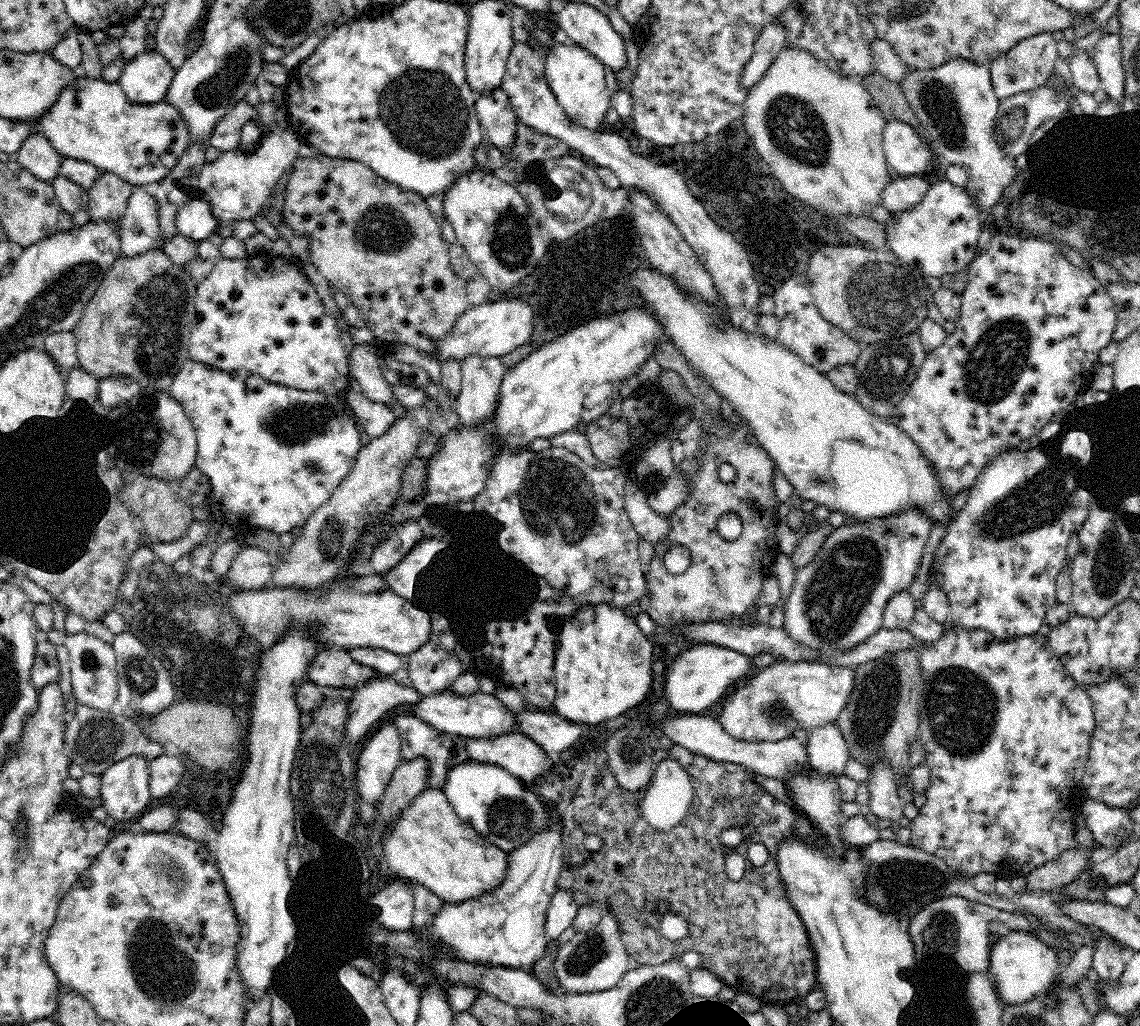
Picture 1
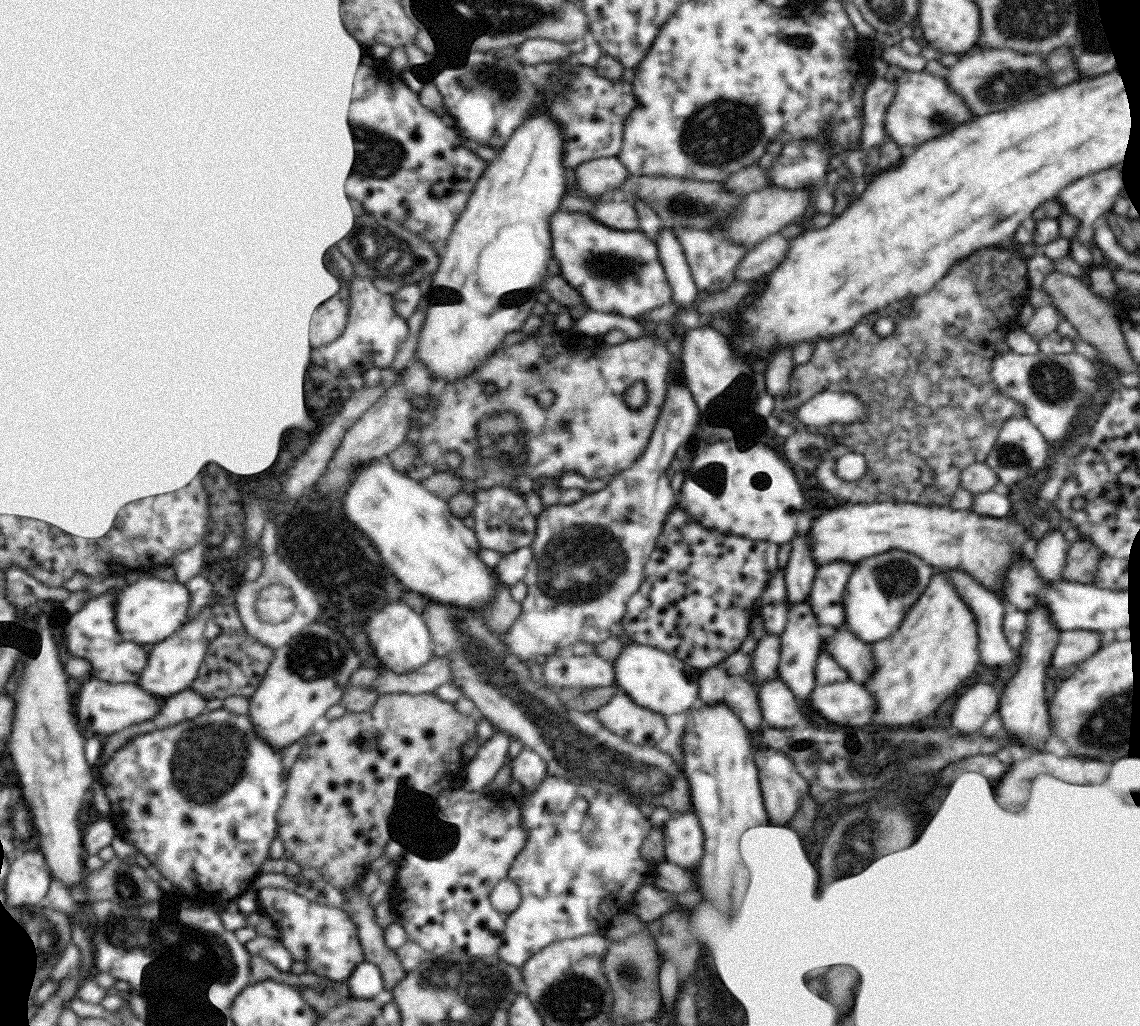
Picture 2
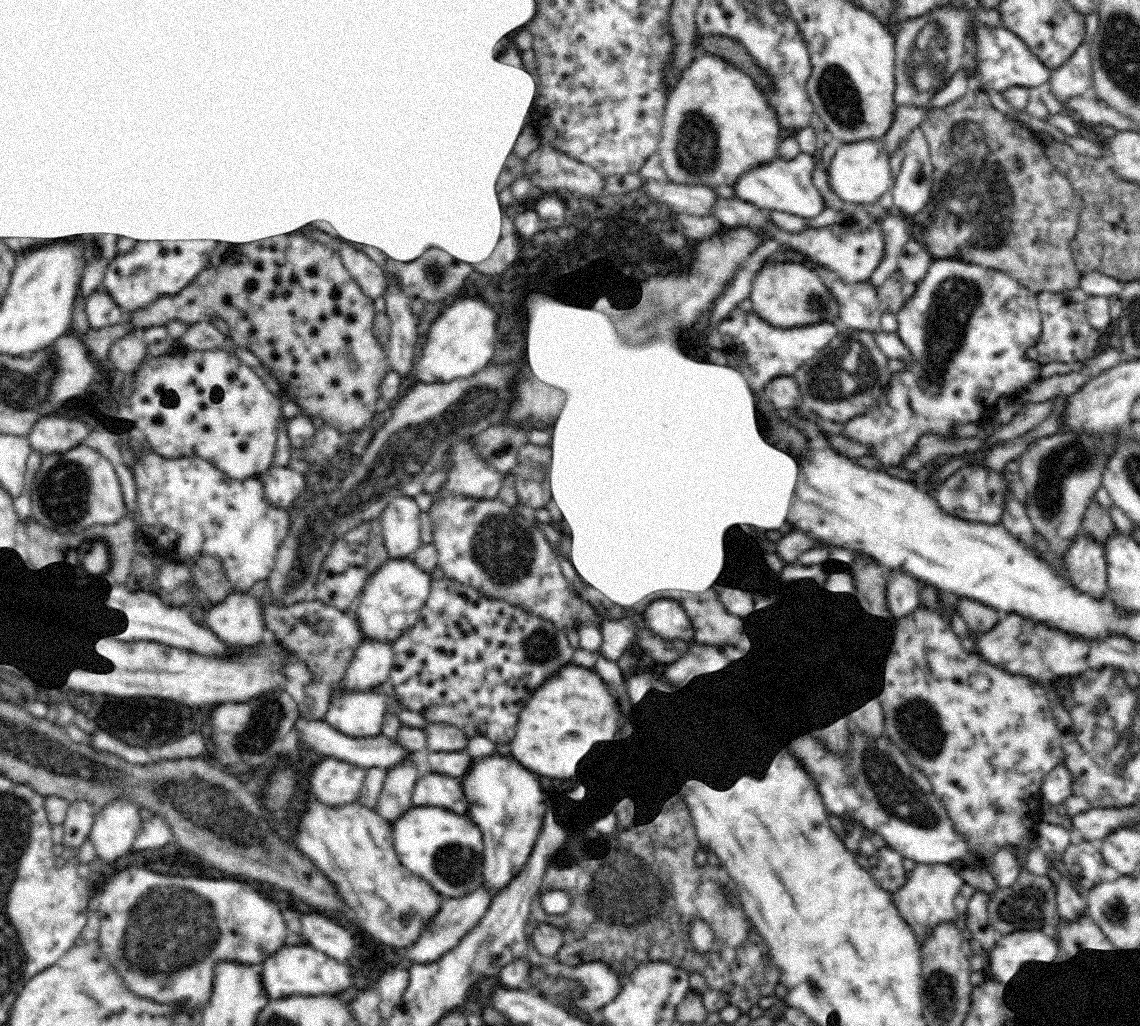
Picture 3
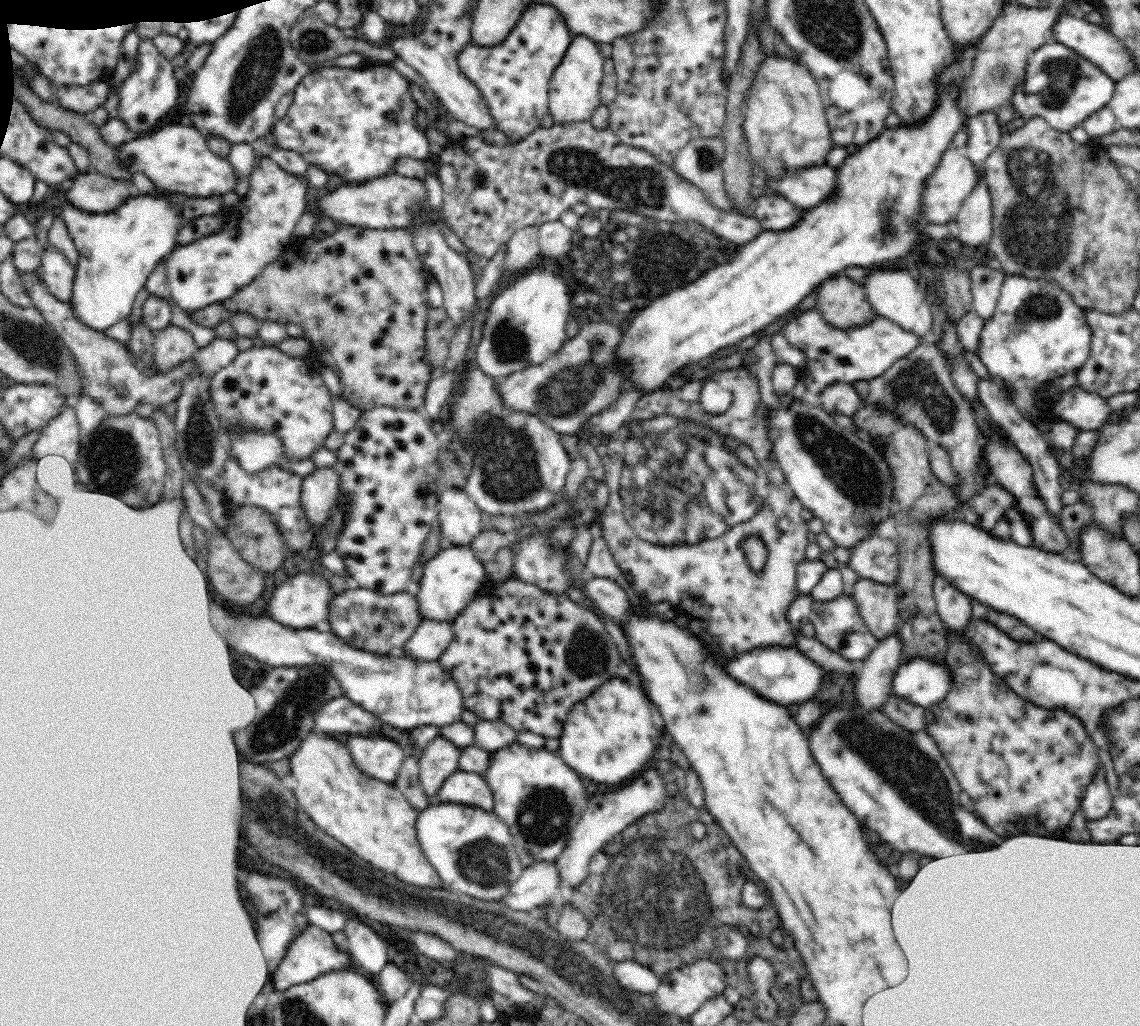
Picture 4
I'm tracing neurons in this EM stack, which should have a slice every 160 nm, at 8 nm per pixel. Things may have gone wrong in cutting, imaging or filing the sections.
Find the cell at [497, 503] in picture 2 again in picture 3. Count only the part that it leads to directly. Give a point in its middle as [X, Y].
[540, 472]

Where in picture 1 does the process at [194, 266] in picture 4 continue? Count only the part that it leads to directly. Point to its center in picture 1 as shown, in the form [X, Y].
[239, 184]

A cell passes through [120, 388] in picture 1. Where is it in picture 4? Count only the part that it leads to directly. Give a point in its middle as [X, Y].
[108, 374]

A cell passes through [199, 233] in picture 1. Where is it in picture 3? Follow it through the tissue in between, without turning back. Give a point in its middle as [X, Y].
[102, 312]

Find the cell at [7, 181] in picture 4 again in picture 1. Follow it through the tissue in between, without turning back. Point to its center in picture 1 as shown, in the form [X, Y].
[37, 154]

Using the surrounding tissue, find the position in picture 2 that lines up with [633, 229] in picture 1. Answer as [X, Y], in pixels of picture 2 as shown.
[298, 534]

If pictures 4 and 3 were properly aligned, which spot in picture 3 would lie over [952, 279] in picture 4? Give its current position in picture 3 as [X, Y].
[887, 256]

